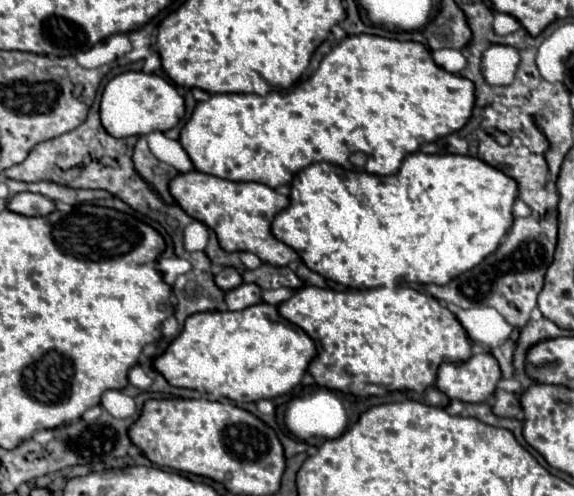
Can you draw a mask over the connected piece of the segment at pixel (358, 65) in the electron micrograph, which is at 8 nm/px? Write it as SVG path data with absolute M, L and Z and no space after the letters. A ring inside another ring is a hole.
M358 34L346 36L338 44L326 42L314 58L320 58L314 74L298 84L294 92L270 92L268 96L214 94L210 100L198 102L192 118L180 130L180 144L192 158L194 168L224 180L262 182L270 188L278 188L288 186L302 168L316 162L330 162L352 170L350 156L364 152L364 170L388 176L396 174L402 160L418 152L422 144L458 132L472 116L474 84L468 78L436 66L432 52L424 48L424 44Z

